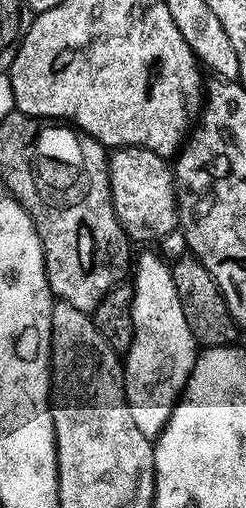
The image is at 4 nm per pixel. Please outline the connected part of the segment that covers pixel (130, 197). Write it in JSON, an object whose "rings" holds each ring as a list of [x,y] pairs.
{"rings":[[[133,142],[106,146],[103,152],[103,180],[107,184],[107,194],[111,196],[112,214],[115,215],[116,225],[126,244],[136,244],[147,238],[164,235],[164,230],[169,226],[171,195],[162,159],[156,158],[153,153],[150,147],[135,145]]]}

